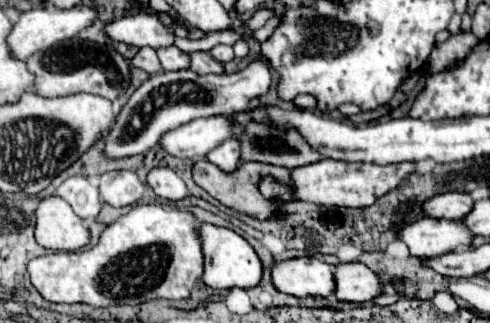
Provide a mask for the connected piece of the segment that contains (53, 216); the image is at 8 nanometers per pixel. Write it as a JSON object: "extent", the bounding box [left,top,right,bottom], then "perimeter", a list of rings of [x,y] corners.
{"extent":[35,195,89,251],"perimeter":[[[57,195],[43,199],[35,215],[35,241],[47,249],[73,251],[89,241],[89,231],[83,221],[71,211],[71,205]]]}

